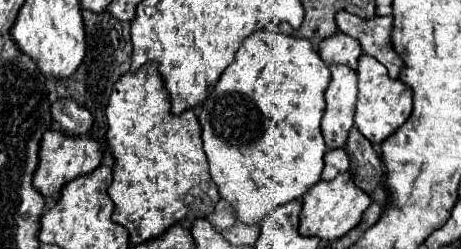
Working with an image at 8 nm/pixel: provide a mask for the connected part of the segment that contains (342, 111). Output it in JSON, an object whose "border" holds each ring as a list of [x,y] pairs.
{"border":[[[330,65],[332,81],[326,89],[326,111],[322,117],[322,135],[328,149],[344,147],[348,131],[354,125],[356,73],[352,69]]]}

